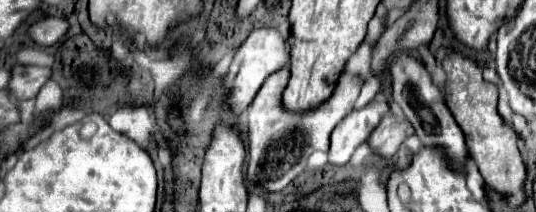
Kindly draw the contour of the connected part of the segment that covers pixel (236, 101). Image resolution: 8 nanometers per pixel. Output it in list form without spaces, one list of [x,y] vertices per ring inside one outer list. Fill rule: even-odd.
[[[273,27],[255,29],[245,39],[245,43],[239,47],[239,51],[237,51],[237,55],[235,55],[235,59],[233,59],[231,67],[229,67],[229,73],[225,77],[225,85],[229,87],[227,101],[229,101],[229,107],[233,109],[233,113],[239,115],[253,101],[253,97],[257,95],[263,81],[271,73],[285,67],[287,63],[289,63],[289,43],[287,43],[287,39]]]

